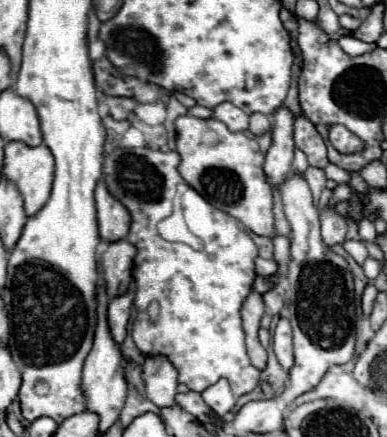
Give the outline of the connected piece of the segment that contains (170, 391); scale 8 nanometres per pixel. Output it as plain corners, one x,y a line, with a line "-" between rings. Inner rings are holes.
145,354
141,370
147,398
159,408
175,404
177,394
175,366
163,354

